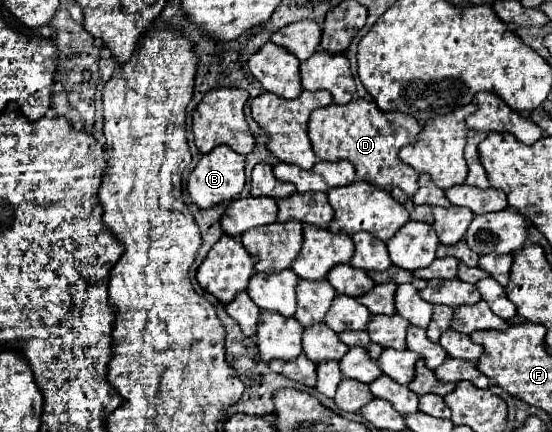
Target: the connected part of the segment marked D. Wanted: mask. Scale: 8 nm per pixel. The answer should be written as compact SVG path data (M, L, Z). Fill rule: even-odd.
M353 99L349 105L331 103L323 109L315 109L309 119L309 139L315 155L321 161L347 159L355 165L355 171L363 181L387 191L399 187L409 197L413 197L417 191L419 173L405 165L397 153L403 145L413 143L419 133L421 125L411 115L383 113L373 101L367 99Z

